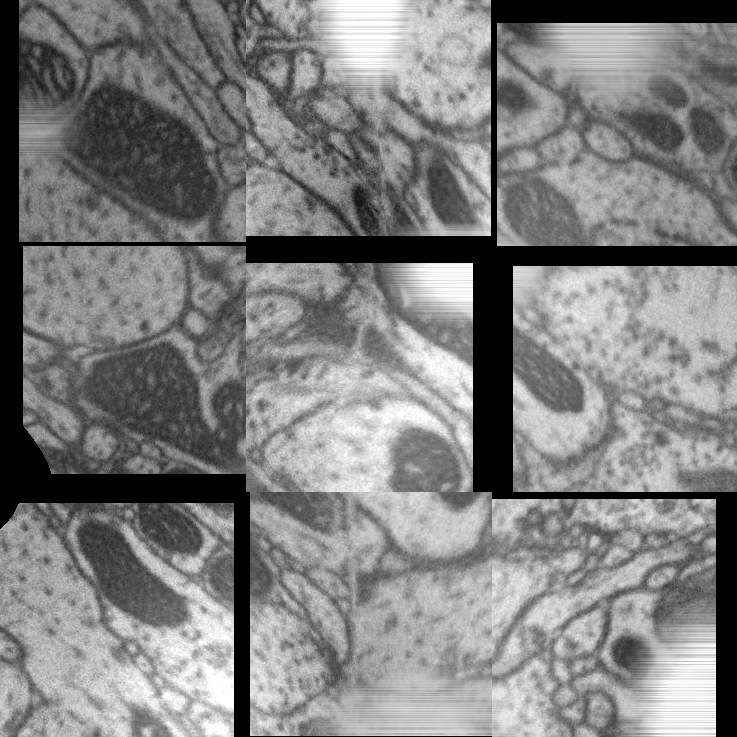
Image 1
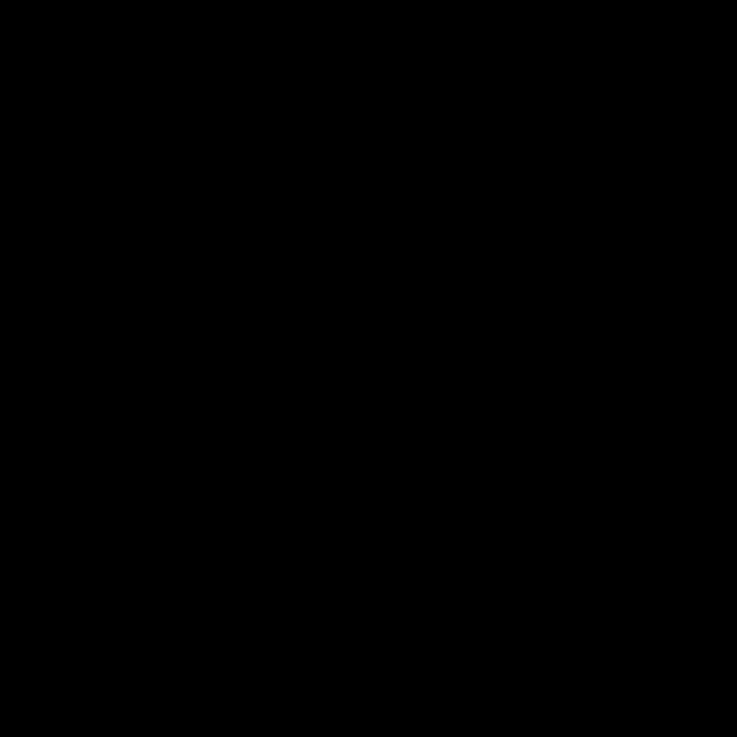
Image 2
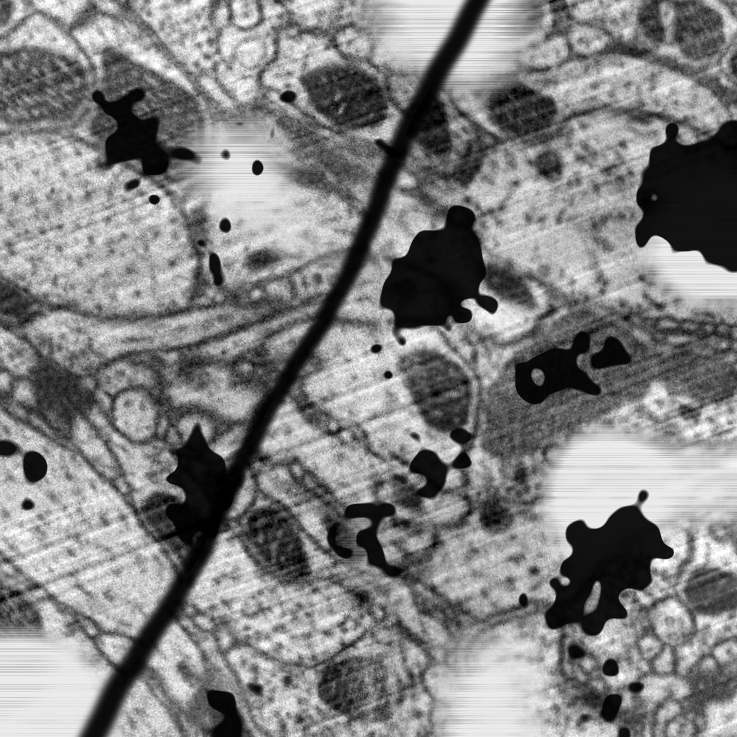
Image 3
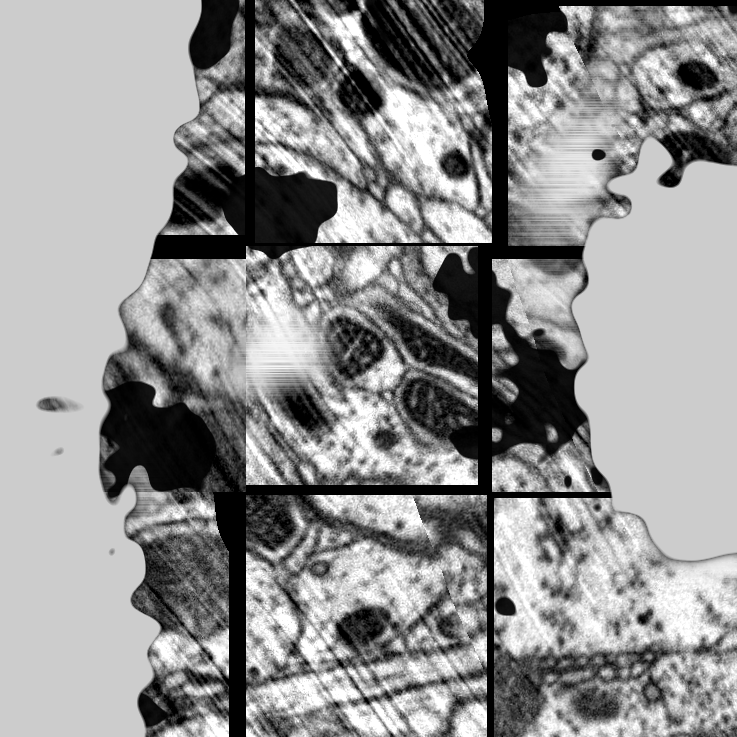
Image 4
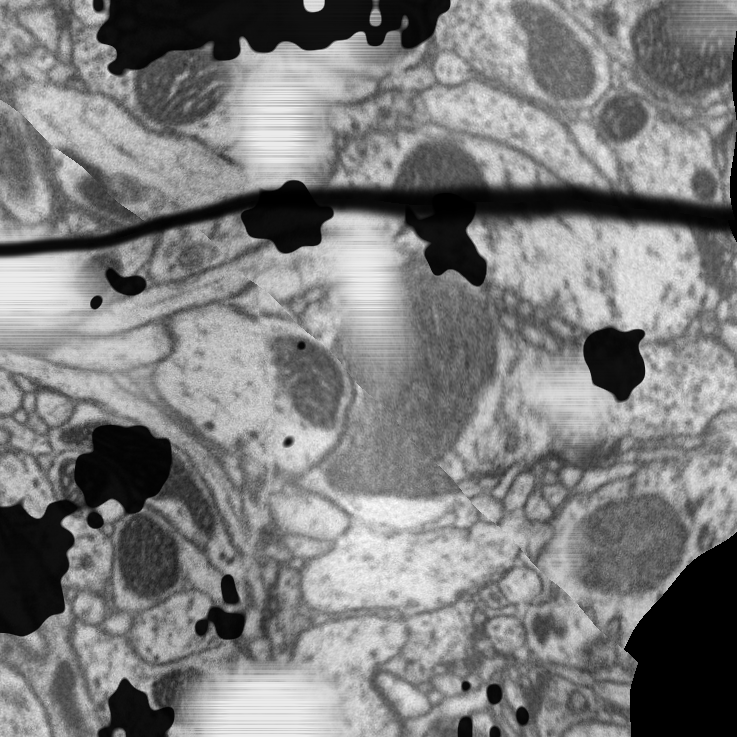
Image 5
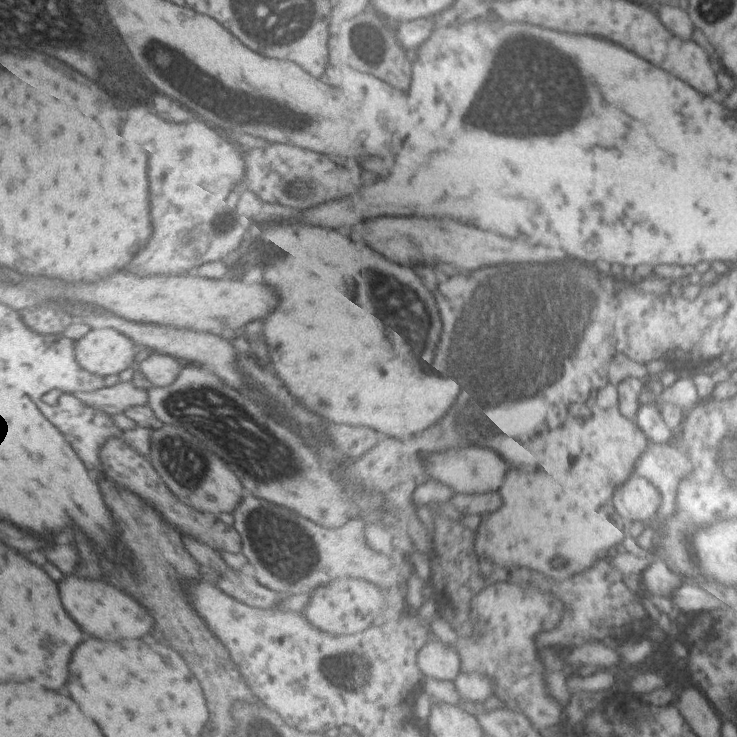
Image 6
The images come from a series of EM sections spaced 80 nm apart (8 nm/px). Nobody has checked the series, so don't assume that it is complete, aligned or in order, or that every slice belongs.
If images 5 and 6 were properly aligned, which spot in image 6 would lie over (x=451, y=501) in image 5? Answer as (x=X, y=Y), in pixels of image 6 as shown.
(x=550, y=397)

